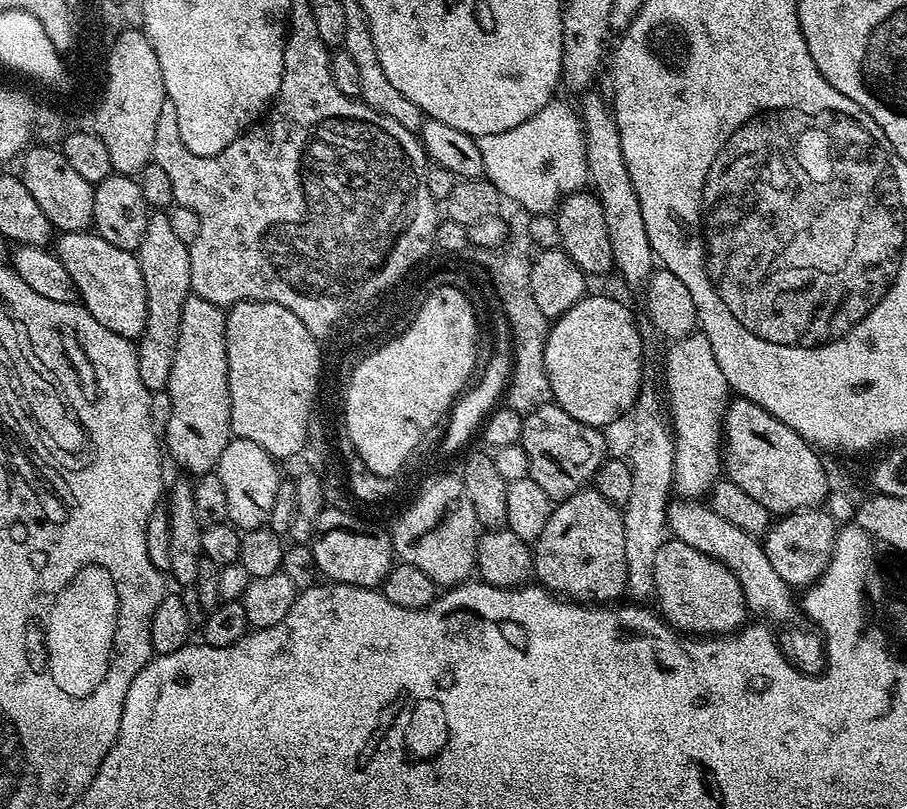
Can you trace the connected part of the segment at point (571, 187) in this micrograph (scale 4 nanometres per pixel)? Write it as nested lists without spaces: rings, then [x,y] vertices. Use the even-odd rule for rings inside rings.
[[[550,103],[522,126],[502,134],[486,134],[479,137],[478,143],[482,150],[484,176],[500,191],[501,197],[508,199],[509,196],[514,203],[521,204],[528,214],[551,213],[565,196],[581,191],[589,183],[584,125],[577,109],[575,112],[568,104]]]

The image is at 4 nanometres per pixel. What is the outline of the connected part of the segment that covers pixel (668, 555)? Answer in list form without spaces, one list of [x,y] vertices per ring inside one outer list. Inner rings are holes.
[[[668,538],[658,550],[654,561],[654,586],[663,619],[681,633],[711,638],[726,636],[745,627],[746,605],[738,578],[721,560],[707,556],[686,542]]]

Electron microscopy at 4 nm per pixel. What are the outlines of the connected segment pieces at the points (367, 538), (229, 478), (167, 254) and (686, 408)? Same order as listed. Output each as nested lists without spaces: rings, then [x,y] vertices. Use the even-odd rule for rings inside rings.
[[[325,507],[316,519],[310,547],[321,577],[338,584],[379,589],[394,567],[394,549],[389,529],[367,524],[340,508]]]
[[[249,440],[228,441],[226,450],[222,450],[222,458],[218,465],[218,475],[222,478],[222,486],[226,489],[226,499],[230,510],[228,518],[241,530],[263,528],[272,519],[274,498],[278,498],[278,486],[282,473],[277,457],[271,456],[258,442]]]
[[[156,214],[149,219],[148,229],[142,238],[138,249],[138,259],[142,278],[146,282],[146,298],[148,299],[148,317],[144,332],[138,338],[138,345],[135,349],[138,358],[136,373],[142,374],[142,382],[149,393],[154,393],[167,389],[170,370],[174,366],[174,354],[178,350],[178,330],[180,329],[180,319],[182,318],[182,306],[187,302],[192,292],[192,279],[190,278],[190,254],[188,245],[178,239],[178,234],[174,234],[174,226],[170,226],[168,216]]]
[[[703,334],[681,336],[668,352],[664,360],[664,374],[668,378],[668,396],[672,399],[672,420],[676,423],[674,429],[674,488],[681,497],[700,498],[709,491],[717,481],[716,471],[721,471],[722,456],[716,453],[716,407],[723,405],[726,385],[724,375],[712,353],[710,342]]]

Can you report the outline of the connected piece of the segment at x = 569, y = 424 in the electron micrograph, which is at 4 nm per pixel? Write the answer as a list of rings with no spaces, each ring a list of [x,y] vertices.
[[[555,402],[527,413],[523,419],[524,425],[519,443],[526,450],[526,458],[530,462],[528,475],[531,480],[538,482],[538,486],[542,486],[542,490],[546,490],[546,494],[553,502],[570,498],[581,488],[591,485],[595,481],[596,473],[599,472],[609,455],[608,444],[604,441],[603,434],[600,433],[603,431],[597,425],[578,422],[578,418],[566,414],[566,410],[562,410],[559,404]]]

